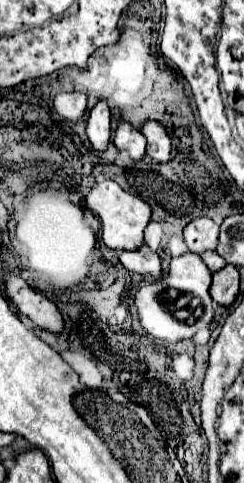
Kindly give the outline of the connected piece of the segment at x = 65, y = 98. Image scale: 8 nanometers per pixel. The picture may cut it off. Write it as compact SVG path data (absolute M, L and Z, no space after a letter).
M57 93L55 95L55 111L67 119L77 121L87 109L87 95L85 93Z

